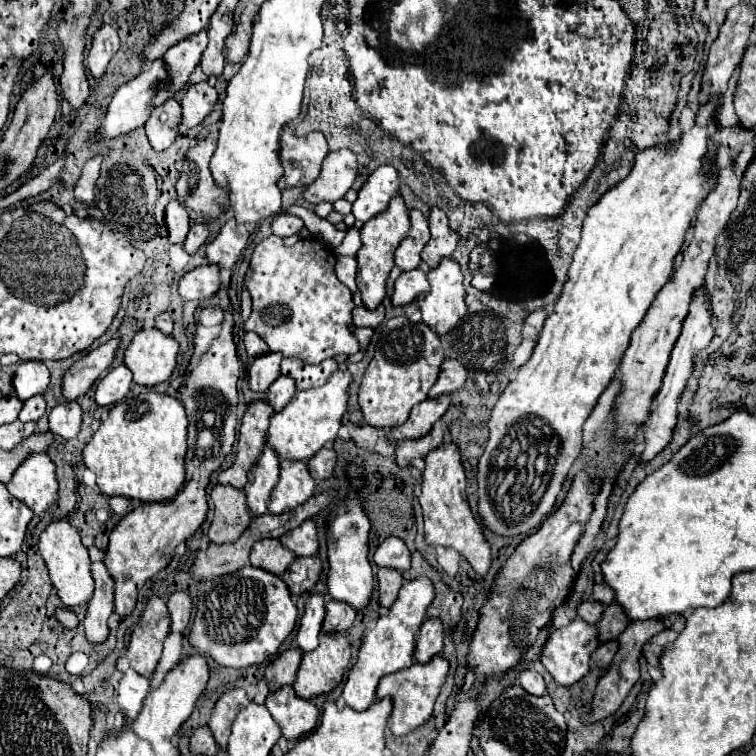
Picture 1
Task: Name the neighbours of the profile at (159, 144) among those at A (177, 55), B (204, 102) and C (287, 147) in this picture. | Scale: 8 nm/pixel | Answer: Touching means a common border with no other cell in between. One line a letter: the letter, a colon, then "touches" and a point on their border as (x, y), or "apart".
A: touches (164, 101)
B: touches (181, 114)
C: apart

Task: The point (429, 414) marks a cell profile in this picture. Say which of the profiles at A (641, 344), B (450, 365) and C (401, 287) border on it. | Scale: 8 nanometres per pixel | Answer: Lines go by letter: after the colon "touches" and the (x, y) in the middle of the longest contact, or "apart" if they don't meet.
A: apart
B: touches (438, 395)
C: apart

